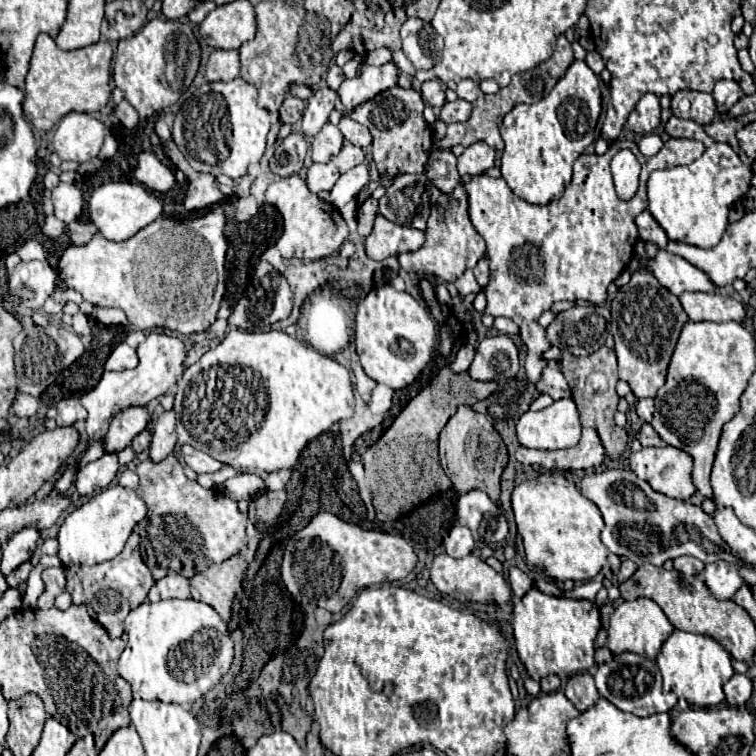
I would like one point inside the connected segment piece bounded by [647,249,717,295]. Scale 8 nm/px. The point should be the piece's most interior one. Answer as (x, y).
(674, 273)

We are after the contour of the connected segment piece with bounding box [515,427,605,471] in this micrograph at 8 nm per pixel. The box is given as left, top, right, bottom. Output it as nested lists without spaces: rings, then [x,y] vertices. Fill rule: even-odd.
[[[583,427],[581,441],[571,449],[555,449],[555,451],[535,451],[527,447],[519,447],[515,453],[517,461],[523,465],[539,465],[543,471],[589,471],[597,469],[605,461],[605,449],[599,441],[595,429]]]

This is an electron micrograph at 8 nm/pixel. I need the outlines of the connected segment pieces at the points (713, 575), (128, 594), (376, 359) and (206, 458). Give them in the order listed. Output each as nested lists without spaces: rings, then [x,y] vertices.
[[[715,561],[705,565],[703,575],[705,575],[705,585],[709,587],[715,599],[731,599],[743,585],[737,567],[727,561]]]
[[[133,533],[129,537],[125,549],[115,559],[93,565],[93,567],[85,567],[85,565],[65,567],[65,577],[67,577],[65,589],[71,593],[73,603],[85,605],[87,611],[91,613],[91,617],[95,617],[95,621],[99,621],[107,629],[109,637],[113,637],[113,639],[123,635],[123,621],[125,621],[127,613],[145,601],[149,589],[155,583],[149,567],[141,559],[137,533]]]
[[[385,285],[385,287],[373,289],[359,303],[357,317],[355,317],[355,345],[357,345],[357,355],[359,355],[363,371],[367,373],[367,377],[371,377],[377,383],[372,393],[372,405],[375,409],[379,409],[379,405],[389,405],[388,413],[392,406],[393,393],[411,385],[419,377],[423,367],[431,361],[435,341],[437,341],[437,327],[435,327],[433,317],[409,293],[405,293],[405,291],[399,293],[391,285]]]
[[[181,445],[181,457],[195,473],[215,473],[223,467],[221,461],[213,459],[211,455],[207,455],[199,449],[191,449],[191,445]]]

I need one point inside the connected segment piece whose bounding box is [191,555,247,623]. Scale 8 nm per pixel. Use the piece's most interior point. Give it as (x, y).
(217, 586)

